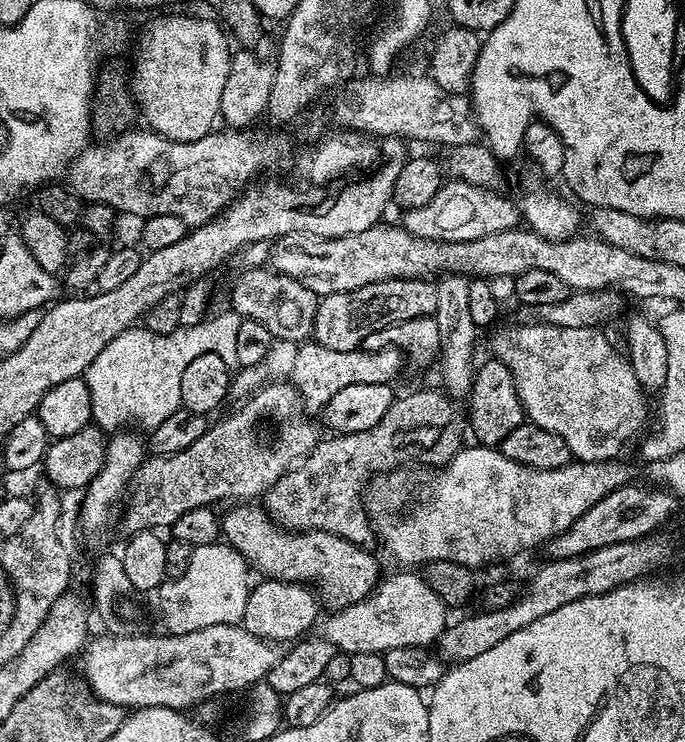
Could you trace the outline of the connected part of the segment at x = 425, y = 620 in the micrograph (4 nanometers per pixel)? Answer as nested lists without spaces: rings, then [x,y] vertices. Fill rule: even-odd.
[[[400,570],[397,576],[381,579],[376,589],[366,598],[354,602],[350,606],[333,611],[332,617],[324,624],[323,639],[330,641],[337,650],[347,652],[378,652],[385,653],[395,647],[425,647],[432,646],[439,641],[446,627],[444,611],[446,605],[440,595],[425,582],[423,575],[416,576],[412,570]]]

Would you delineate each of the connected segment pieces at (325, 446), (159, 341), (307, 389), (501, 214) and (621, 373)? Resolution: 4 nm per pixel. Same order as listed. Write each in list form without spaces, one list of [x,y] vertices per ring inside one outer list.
[[[439,387],[424,388],[421,392],[412,392],[409,396],[393,399],[390,410],[386,410],[382,422],[378,426],[370,426],[370,430],[362,430],[358,434],[341,436],[329,435],[321,439],[316,449],[301,464],[291,468],[274,486],[270,486],[262,497],[262,507],[275,524],[285,530],[309,532],[322,530],[330,534],[338,534],[350,542],[361,546],[373,539],[374,529],[365,511],[362,493],[372,477],[392,471],[393,468],[419,462],[424,466],[443,466],[454,458],[454,454],[462,447],[464,432],[466,436],[466,416],[461,405]]]
[[[231,308],[212,316],[205,317],[198,324],[180,325],[166,335],[151,332],[146,326],[133,326],[118,334],[97,358],[94,358],[84,375],[87,390],[90,392],[93,421],[106,430],[121,427],[125,425],[122,424],[124,422],[136,422],[146,427],[146,430],[151,430],[157,428],[159,423],[166,422],[171,414],[181,411],[182,373],[186,366],[199,355],[208,353],[218,354],[222,360],[237,360],[237,334],[243,317]]]
[[[304,342],[298,347],[292,360],[290,382],[300,391],[305,405],[312,410],[323,410],[345,386],[374,386],[375,384],[392,384],[400,372],[403,353],[396,348],[380,348],[378,351],[366,351],[363,348],[354,351],[337,351],[315,342]]]
[[[449,179],[438,190],[438,194],[426,202],[426,206],[409,208],[403,213],[402,227],[418,238],[446,242],[486,238],[486,234],[510,230],[521,223],[522,217],[517,201],[507,200],[500,194],[499,191],[474,186],[470,182]]]
[[[533,322],[512,324],[504,328],[492,340],[491,355],[508,367],[518,390],[518,398],[524,407],[524,415],[531,423],[550,430],[570,446],[577,461],[589,464],[599,460],[619,457],[624,443],[639,430],[648,416],[646,390],[638,382],[632,365],[603,336],[599,327],[567,329]]]

